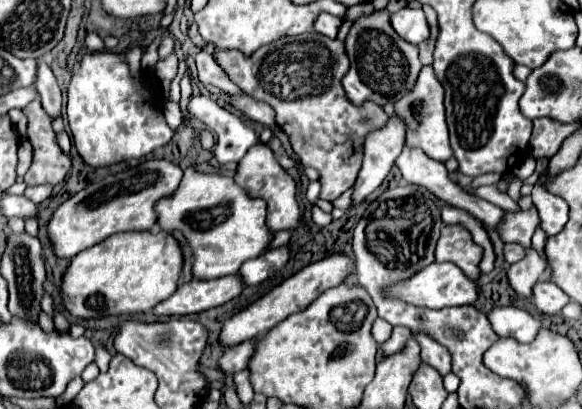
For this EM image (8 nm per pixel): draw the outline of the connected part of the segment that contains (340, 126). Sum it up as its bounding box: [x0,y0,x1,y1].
[214,31,388,201]

